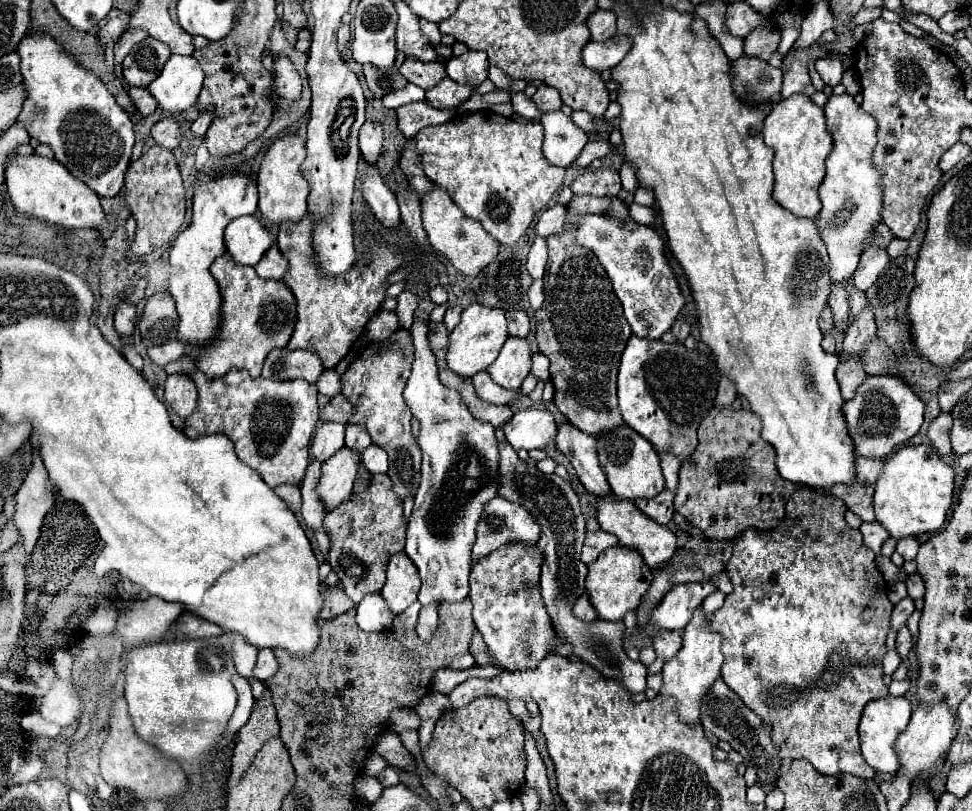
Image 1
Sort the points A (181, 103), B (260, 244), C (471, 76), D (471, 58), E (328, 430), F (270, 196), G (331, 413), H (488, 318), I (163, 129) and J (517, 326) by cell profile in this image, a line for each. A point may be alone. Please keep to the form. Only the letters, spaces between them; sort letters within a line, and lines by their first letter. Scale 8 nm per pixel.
A
B
C D
E
F
G
H
I
J

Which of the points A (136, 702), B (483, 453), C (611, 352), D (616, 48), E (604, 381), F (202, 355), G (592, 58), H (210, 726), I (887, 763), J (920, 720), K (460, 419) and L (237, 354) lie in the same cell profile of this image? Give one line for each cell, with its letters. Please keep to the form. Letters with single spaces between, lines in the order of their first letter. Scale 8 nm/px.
A H
B K
C E
D G
F L
I
J

